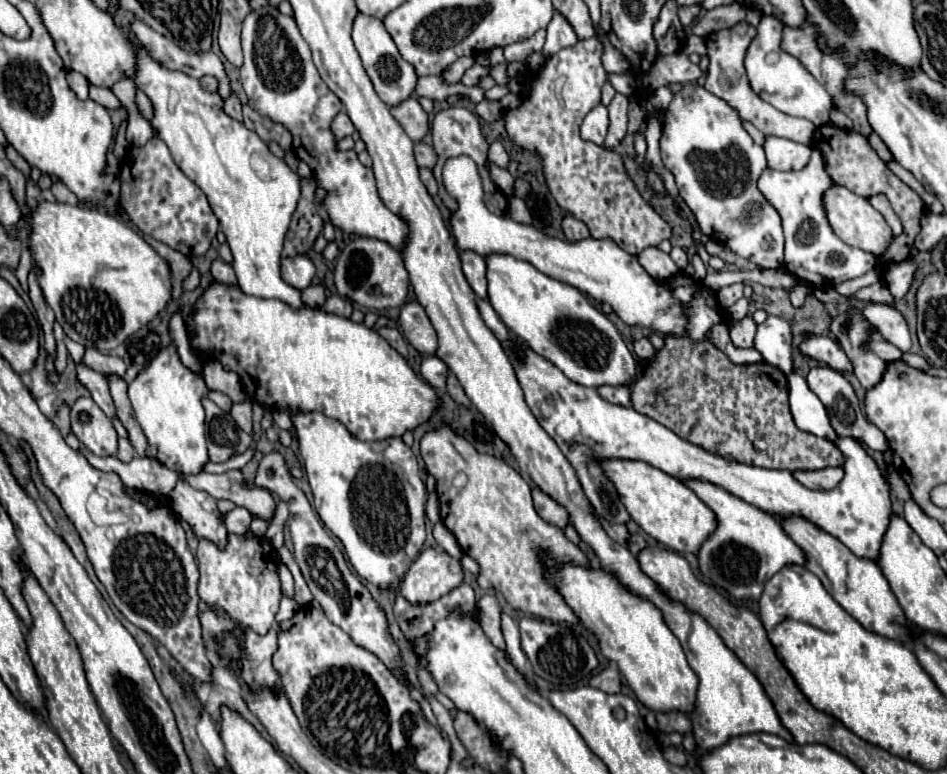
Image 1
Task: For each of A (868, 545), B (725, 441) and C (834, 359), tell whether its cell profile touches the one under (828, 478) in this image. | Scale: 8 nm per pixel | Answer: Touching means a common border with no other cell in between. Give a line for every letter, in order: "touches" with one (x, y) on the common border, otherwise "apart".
A: touches (818, 489)
B: touches (816, 469)
C: apart

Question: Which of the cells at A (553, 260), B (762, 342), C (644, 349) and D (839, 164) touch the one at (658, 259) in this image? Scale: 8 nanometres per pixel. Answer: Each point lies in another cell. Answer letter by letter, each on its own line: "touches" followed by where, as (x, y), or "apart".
A: touches (647, 271)
B: apart
C: apart
D: apart

